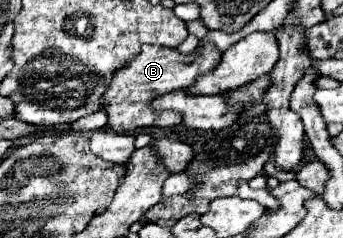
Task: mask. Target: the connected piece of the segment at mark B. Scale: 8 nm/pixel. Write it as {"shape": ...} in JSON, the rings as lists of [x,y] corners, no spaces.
{"shape":[[[143,45],[143,49],[127,61],[127,65],[119,67],[113,73],[111,83],[107,85],[101,101],[101,111],[109,115],[105,129],[115,133],[129,133],[141,127],[175,127],[179,125],[179,113],[175,111],[153,111],[149,109],[149,101],[157,95],[171,93],[175,89],[183,89],[195,83],[195,77],[211,71],[219,63],[221,55],[215,47],[207,47],[199,57],[179,55],[175,49],[159,47],[159,45]]]}

